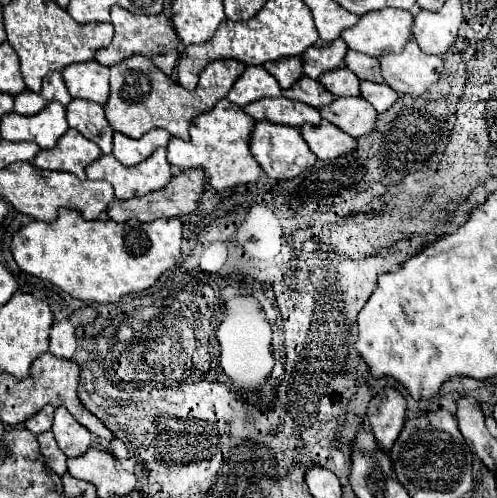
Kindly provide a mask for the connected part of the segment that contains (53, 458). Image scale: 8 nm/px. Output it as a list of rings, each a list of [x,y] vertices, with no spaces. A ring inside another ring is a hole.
[[[45,431],[41,435],[37,435],[37,441],[39,441],[39,447],[41,447],[41,453],[47,461],[47,465],[57,473],[57,475],[65,475],[67,473],[67,457],[61,455],[55,439],[53,439],[53,433],[51,431]]]

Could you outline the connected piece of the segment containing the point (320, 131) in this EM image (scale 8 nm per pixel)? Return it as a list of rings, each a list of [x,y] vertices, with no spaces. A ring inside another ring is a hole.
[[[321,121],[319,125],[311,125],[305,123],[301,127],[301,135],[305,139],[305,143],[309,145],[309,149],[325,161],[333,161],[339,159],[345,153],[351,153],[355,147],[355,139],[347,133],[343,133],[339,127],[335,127],[329,121]]]

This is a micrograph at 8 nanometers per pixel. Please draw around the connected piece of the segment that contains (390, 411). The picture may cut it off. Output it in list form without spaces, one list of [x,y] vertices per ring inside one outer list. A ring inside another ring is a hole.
[[[385,387],[369,403],[367,419],[373,427],[375,439],[379,441],[379,445],[385,451],[391,449],[391,445],[395,443],[397,435],[403,429],[405,409],[407,409],[407,403],[405,403],[403,395],[391,387]]]

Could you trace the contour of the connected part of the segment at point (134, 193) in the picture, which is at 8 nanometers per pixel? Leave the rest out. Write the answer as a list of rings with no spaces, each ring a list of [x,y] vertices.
[[[157,147],[153,155],[135,167],[123,167],[113,155],[101,155],[97,161],[89,163],[85,173],[87,179],[109,181],[115,189],[115,197],[125,201],[165,187],[171,179],[171,165],[167,163],[165,147]]]

